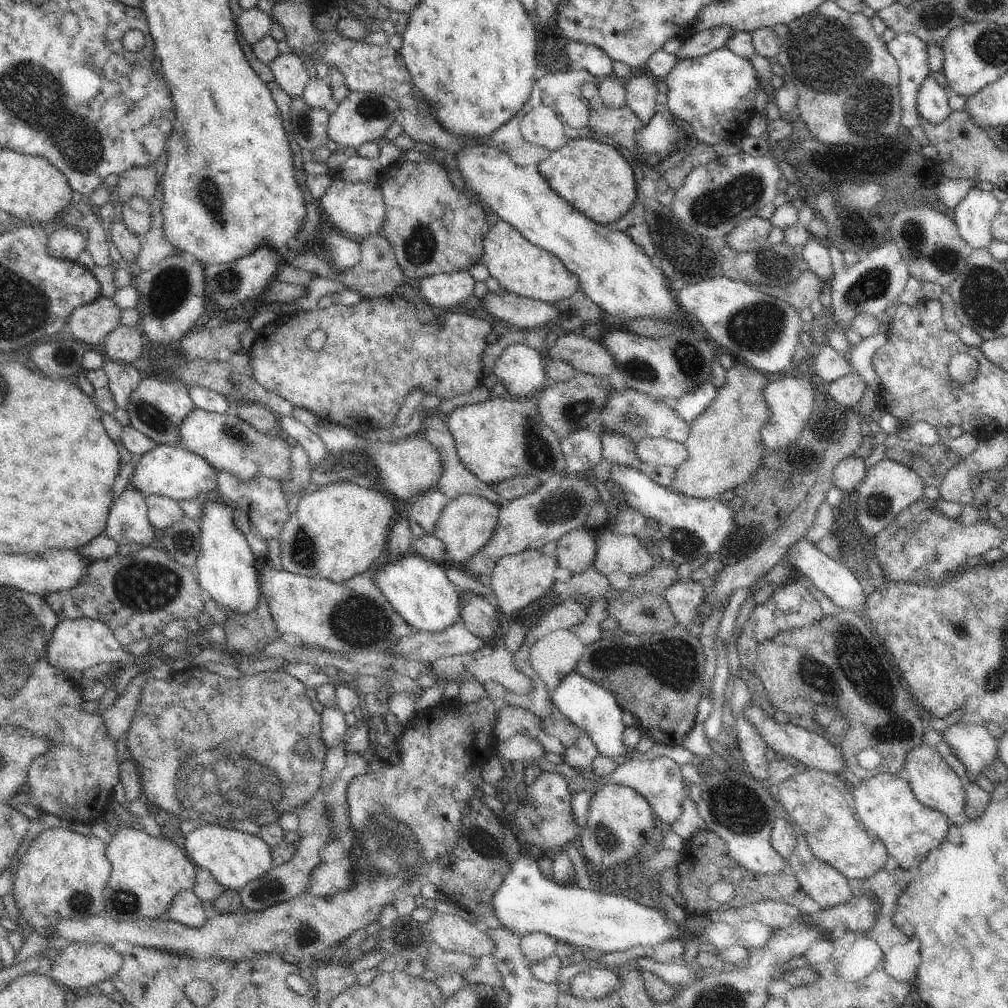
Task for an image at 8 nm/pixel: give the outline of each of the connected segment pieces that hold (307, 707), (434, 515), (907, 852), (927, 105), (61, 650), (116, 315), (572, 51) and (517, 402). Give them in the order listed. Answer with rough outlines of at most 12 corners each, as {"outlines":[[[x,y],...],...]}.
{"outlines":[[[194,666],[148,681],[141,793],[258,835],[316,797],[305,684]],[[430,489],[412,501],[411,520],[432,535],[449,498]],[[880,772],[853,788],[858,818],[905,870],[951,827],[906,779]],[[929,74],[917,92],[917,111],[940,124],[953,111],[946,90]],[[64,619],[46,660],[82,672],[134,660],[107,624]],[[101,294],[72,311],[67,327],[88,348],[104,342],[120,310]],[[570,41],[574,66],[599,80],[614,75],[612,58],[599,46]],[[493,395],[444,417],[487,485],[565,469],[538,395]]]}

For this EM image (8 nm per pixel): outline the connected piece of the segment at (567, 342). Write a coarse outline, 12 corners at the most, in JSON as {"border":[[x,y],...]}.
{"border":[[573,331],[545,359],[578,373],[607,376],[615,368],[605,346]]}

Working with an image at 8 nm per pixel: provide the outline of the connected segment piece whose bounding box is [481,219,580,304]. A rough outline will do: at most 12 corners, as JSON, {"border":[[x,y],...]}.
{"border":[[500,219],[482,262],[508,292],[556,303],[580,280]]}

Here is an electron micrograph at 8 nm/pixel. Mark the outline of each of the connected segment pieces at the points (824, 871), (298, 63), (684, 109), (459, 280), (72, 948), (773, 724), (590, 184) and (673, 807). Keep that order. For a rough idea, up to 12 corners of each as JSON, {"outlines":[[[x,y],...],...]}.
{"outlines":[[[799,829],[790,872],[822,909],[852,896],[848,879],[814,856]],[[282,49],[269,64],[276,82],[292,99],[311,79],[298,55]],[[728,48],[678,61],[667,105],[700,142],[747,136],[760,82]],[[468,271],[420,280],[431,306],[451,310],[473,294]],[[106,943],[61,945],[49,976],[78,988],[111,979],[123,956]],[[748,702],[767,750],[800,768],[842,776],[843,753],[820,734],[779,723]],[[574,139],[538,165],[550,188],[608,226],[636,200],[628,161]],[[632,758],[600,778],[642,794],[659,824],[682,816],[680,765]]]}

